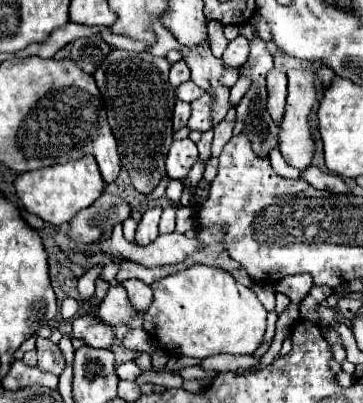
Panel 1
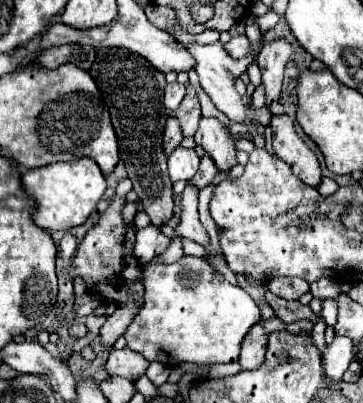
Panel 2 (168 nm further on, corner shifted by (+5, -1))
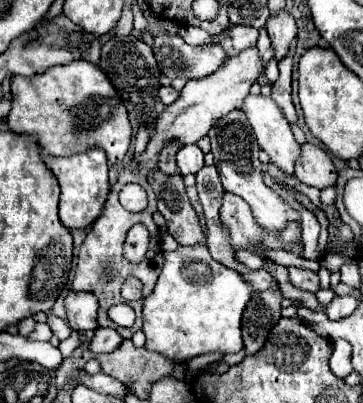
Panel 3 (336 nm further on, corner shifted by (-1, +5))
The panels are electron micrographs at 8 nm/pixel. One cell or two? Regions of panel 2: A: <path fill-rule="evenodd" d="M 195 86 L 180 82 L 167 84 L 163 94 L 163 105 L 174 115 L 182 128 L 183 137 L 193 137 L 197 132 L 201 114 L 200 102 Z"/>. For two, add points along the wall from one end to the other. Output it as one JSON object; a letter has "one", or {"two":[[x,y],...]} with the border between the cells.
{"A":{"two":[[186,85],[185,94],[179,105],[170,112]]}}

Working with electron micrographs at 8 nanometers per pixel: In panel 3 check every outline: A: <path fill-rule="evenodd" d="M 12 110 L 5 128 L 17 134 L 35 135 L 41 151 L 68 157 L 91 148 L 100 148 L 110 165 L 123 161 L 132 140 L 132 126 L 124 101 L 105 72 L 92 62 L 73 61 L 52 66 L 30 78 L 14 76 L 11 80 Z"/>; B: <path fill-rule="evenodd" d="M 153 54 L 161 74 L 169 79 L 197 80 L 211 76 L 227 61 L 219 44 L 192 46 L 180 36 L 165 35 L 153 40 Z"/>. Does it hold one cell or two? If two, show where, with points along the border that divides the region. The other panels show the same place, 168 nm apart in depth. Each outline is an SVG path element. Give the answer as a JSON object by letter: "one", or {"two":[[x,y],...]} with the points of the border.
{"A":"one","B":"one"}

